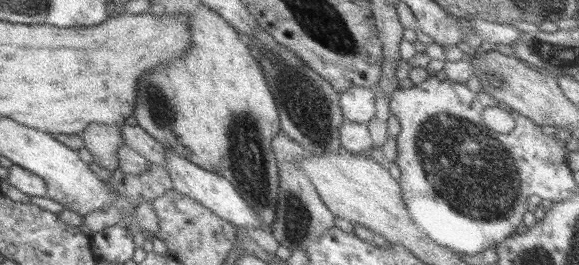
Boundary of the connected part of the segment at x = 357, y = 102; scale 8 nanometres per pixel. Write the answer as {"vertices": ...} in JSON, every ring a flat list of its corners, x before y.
{"vertices":[[350,87,339,94,339,108,348,122,365,124,375,112,371,88]]}

